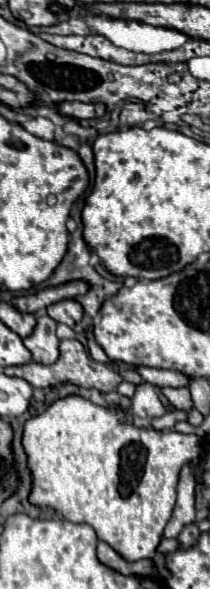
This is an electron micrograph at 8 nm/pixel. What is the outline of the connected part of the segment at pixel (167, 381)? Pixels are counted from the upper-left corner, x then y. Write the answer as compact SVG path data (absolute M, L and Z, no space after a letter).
M135 367L135 371L151 385L155 387L183 387L189 383L189 377L177 371L165 371L165 369L151 369L151 367Z

